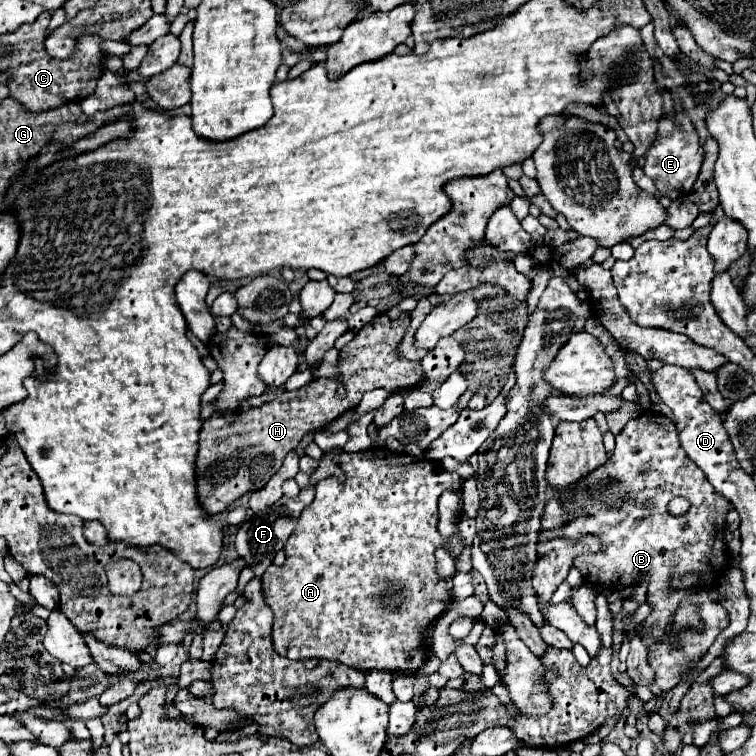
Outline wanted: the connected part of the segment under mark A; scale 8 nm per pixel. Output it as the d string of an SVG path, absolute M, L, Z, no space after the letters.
M368 448L364 452L354 452L346 454L342 452L338 456L338 466L344 470L346 480L340 482L334 476L328 476L316 484L316 496L310 506L302 510L302 516L298 518L298 524L294 528L294 534L284 546L286 552L286 562L282 566L270 566L264 576L262 576L262 590L266 596L266 604L274 612L274 630L272 630L272 640L274 640L274 650L280 656L286 656L290 660L302 660L302 658L326 658L326 660L338 660L346 666L358 668L358 670L410 670L414 672L416 668L422 666L420 660L410 660L410 650L420 648L420 632L426 628L430 622L434 622L450 604L450 588L452 582L442 582L436 574L436 558L434 550L442 544L442 536L436 528L438 524L438 496L448 490L448 488L458 488L460 486L460 476L458 474L448 474L442 470L438 462L432 460L416 460L416 458L402 458L394 460L396 456L388 452L386 448Z

